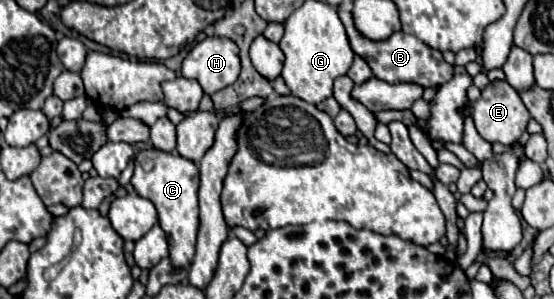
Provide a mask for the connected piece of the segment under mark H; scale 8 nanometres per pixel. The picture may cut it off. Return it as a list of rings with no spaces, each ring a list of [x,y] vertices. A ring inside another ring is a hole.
[[[212,36],[198,42],[182,62],[182,76],[198,80],[206,94],[214,94],[240,74],[240,50],[224,36]]]

